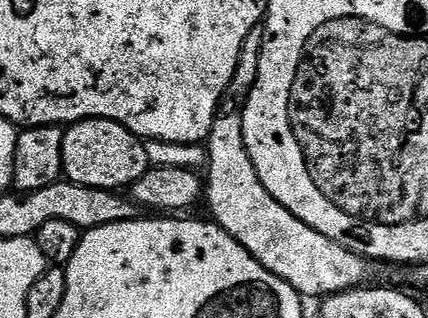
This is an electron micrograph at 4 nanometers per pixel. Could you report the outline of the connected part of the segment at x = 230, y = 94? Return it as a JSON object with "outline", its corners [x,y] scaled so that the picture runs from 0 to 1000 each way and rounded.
{"outline":[[[614,85],[586,88],[575,107],[575,132],[565,132],[565,170],[556,170],[556,208],[547,220],[547,245],[537,245],[537,270],[526,283],[514,314],[514,349],[505,355],[500,384],[491,396],[491,421],[481,443],[486,462],[486,553],[481,541],[481,629],[486,616],[486,654],[495,664],[493,689],[537,736],[572,780],[621,849],[638,855],[643,868],[657,868],[682,906],[701,921],[703,934],[778,931],[783,918],[806,918],[820,906],[836,906],[862,890],[869,868],[871,833],[853,808],[832,792],[808,786],[790,761],[743,736],[715,698],[706,698],[668,648],[659,648],[612,585],[603,560],[603,535],[575,472],[575,447],[565,421],[565,355],[570,324],[598,274],[603,245],[603,195],[617,142]]]}

